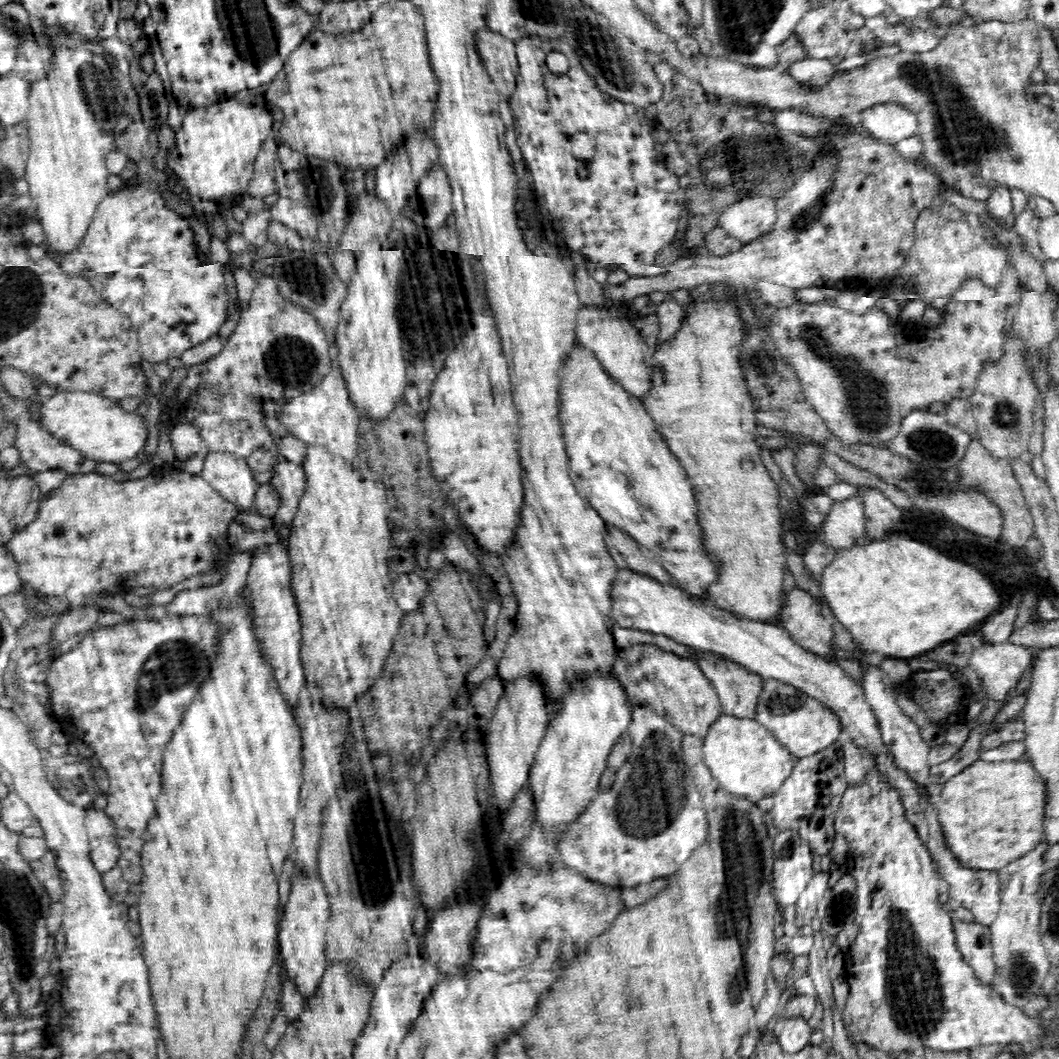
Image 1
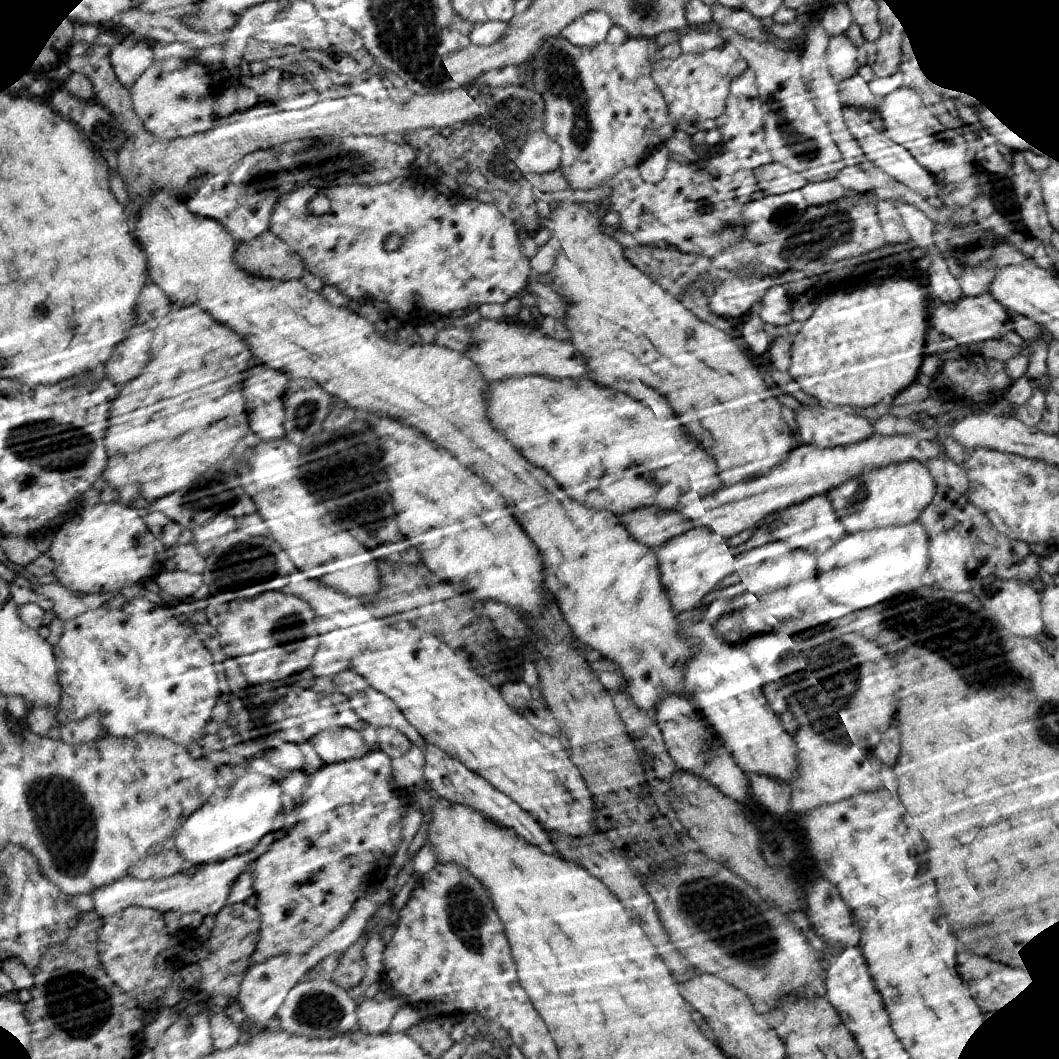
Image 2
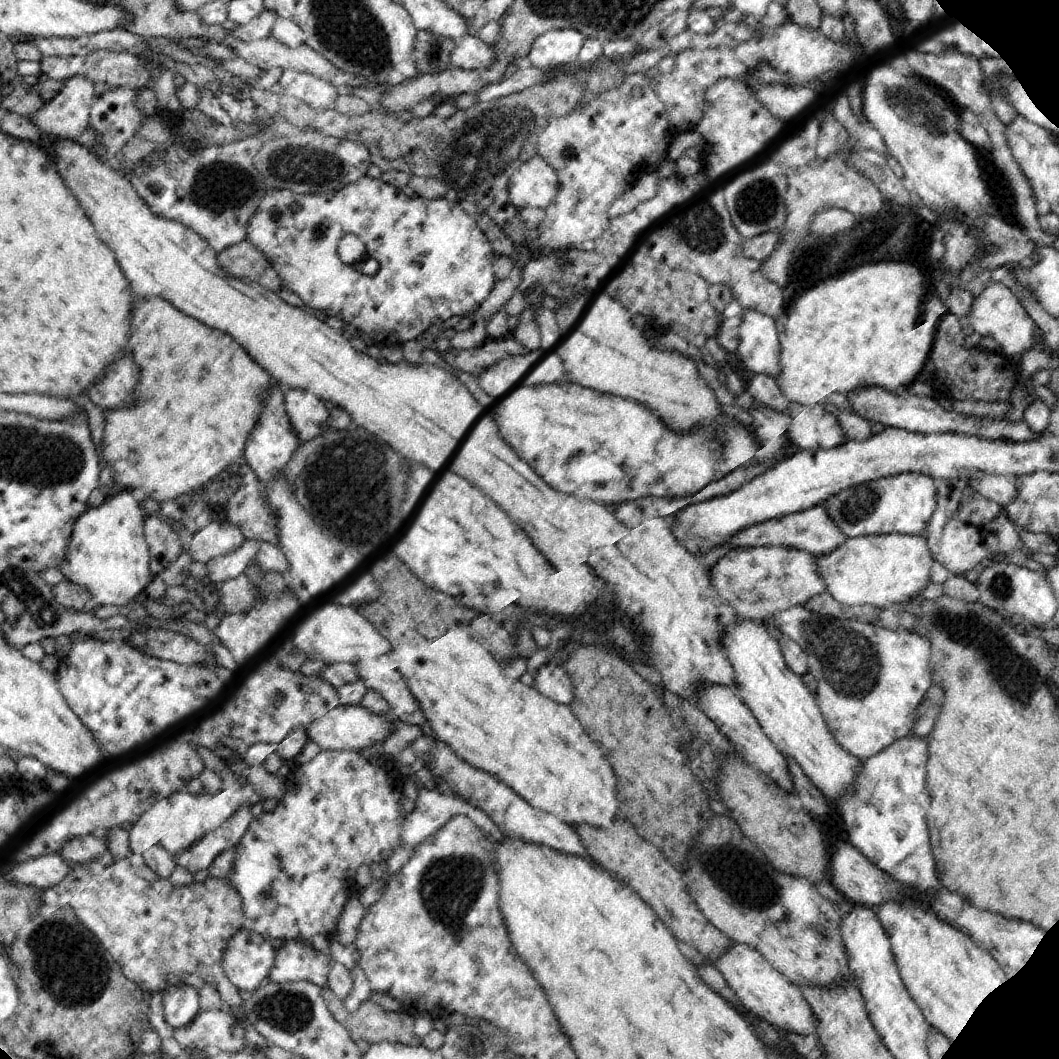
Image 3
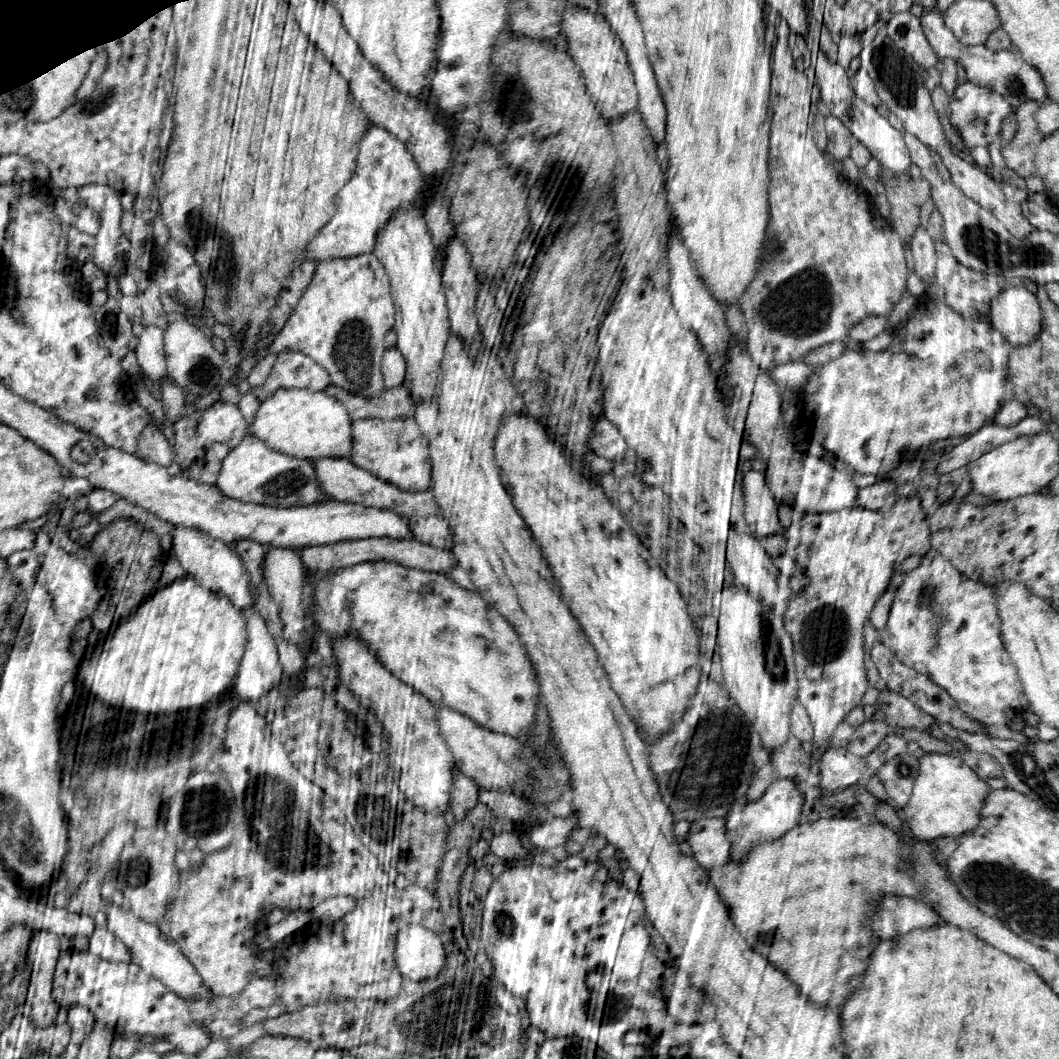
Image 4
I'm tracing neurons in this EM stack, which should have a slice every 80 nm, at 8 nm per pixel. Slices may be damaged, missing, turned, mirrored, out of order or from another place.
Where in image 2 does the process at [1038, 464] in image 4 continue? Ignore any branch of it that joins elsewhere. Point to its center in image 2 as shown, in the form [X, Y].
[230, 822]

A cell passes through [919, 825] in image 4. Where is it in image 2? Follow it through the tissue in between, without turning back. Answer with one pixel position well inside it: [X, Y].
[105, 548]

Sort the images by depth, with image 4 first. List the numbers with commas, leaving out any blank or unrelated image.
4, 3, 1, 2

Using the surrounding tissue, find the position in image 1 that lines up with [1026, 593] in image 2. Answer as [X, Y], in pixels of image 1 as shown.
[805, 875]

